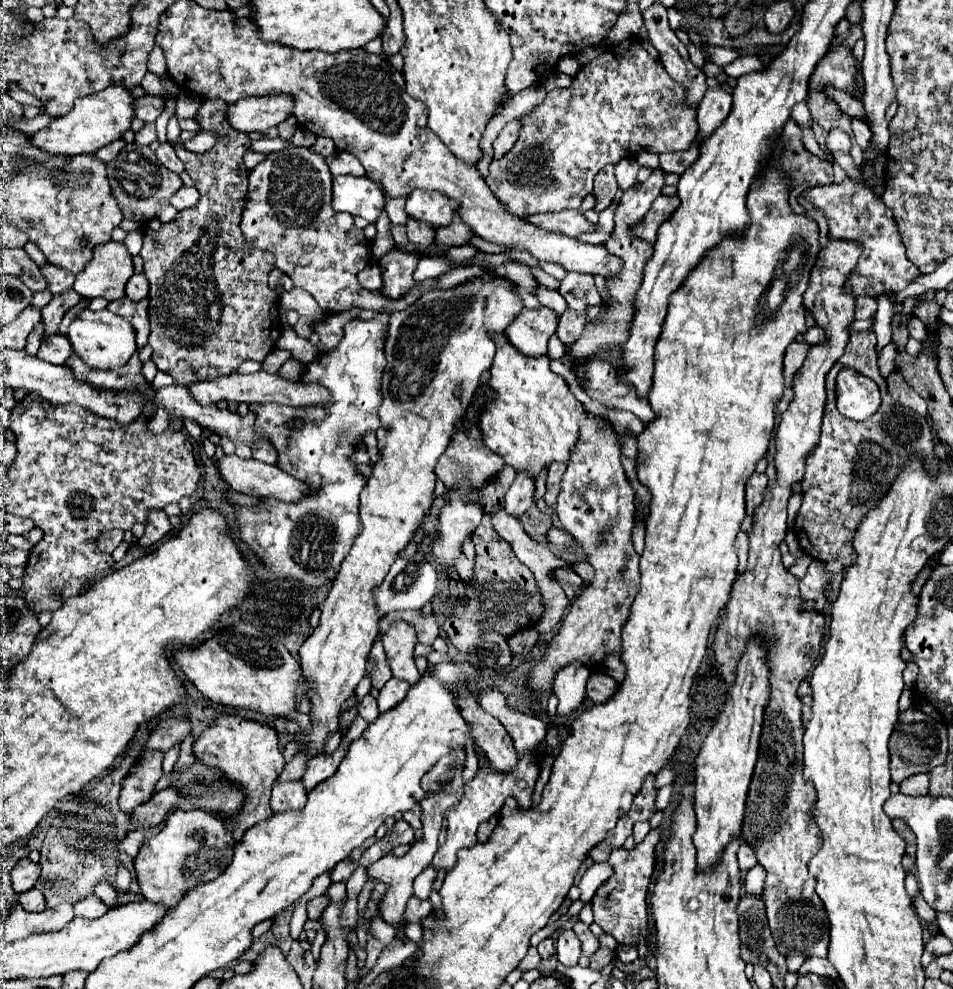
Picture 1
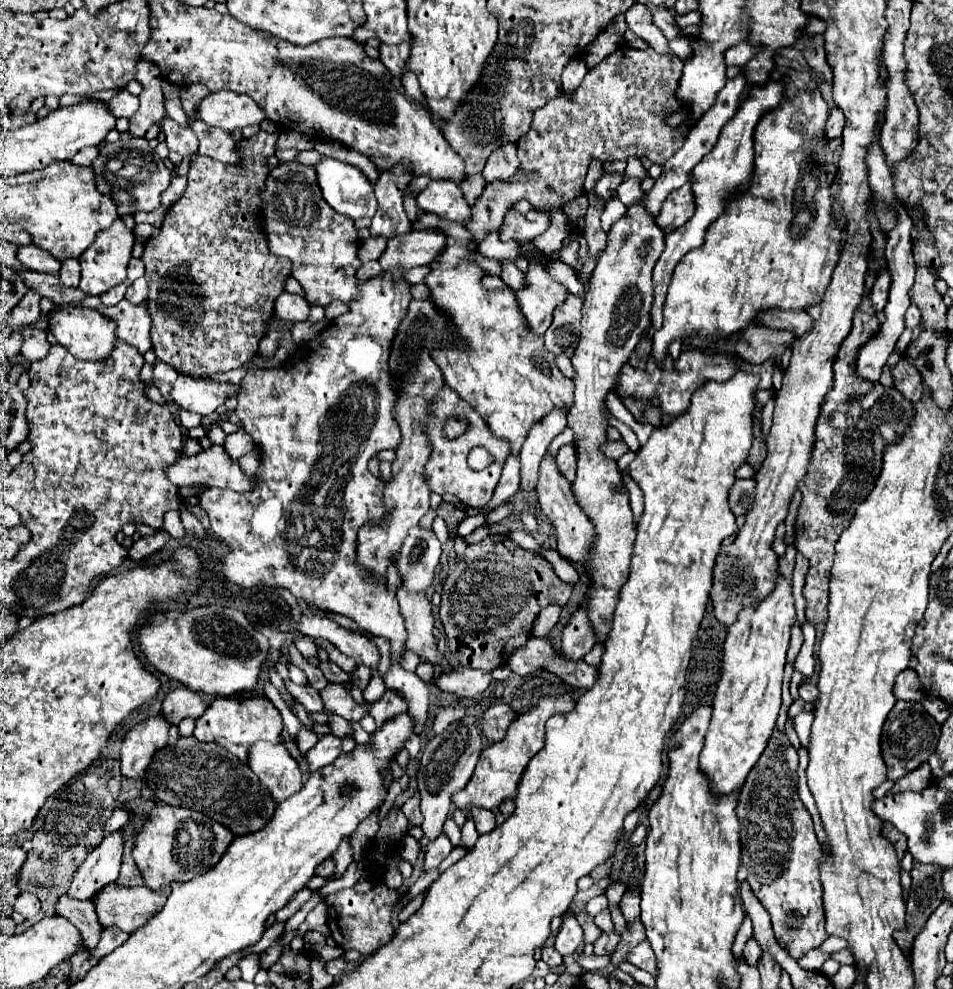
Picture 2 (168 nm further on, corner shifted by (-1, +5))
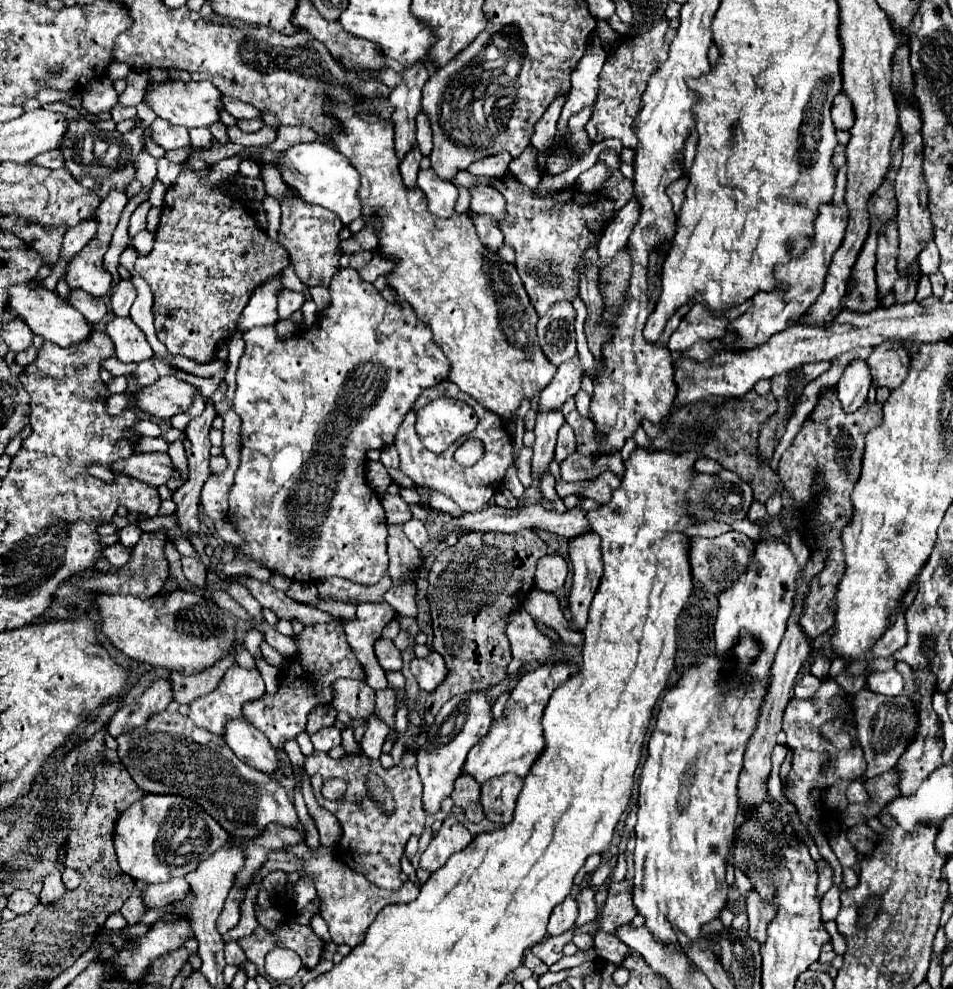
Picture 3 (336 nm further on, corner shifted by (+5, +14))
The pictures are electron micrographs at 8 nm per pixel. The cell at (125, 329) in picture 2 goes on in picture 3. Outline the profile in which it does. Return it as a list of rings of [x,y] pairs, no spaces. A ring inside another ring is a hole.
[[[115,316],[109,324],[107,324],[107,334],[109,338],[113,338],[113,346],[115,346],[115,356],[121,362],[143,362],[153,358],[153,350],[143,334],[143,330],[139,326],[133,324],[131,318],[119,318]]]

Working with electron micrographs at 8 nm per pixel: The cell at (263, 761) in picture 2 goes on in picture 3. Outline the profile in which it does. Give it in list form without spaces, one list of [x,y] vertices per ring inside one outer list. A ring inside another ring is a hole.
[[[233,718],[233,722],[227,722],[223,740],[237,754],[237,758],[251,768],[261,770],[265,774],[273,774],[277,770],[277,750],[273,750],[265,734],[247,720]]]

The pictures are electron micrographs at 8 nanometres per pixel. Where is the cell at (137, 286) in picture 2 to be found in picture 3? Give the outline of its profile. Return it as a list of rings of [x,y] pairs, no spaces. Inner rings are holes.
[[[121,280],[115,288],[113,288],[113,294],[111,294],[111,308],[115,312],[115,316],[129,316],[129,310],[133,306],[137,298],[137,292],[133,288],[133,284],[129,280]]]

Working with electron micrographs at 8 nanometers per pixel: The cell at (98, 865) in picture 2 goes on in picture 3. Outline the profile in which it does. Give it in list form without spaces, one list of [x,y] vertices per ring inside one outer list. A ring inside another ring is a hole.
[[[67,868],[67,870],[63,872],[63,876],[61,876],[61,882],[63,882],[65,890],[75,890],[75,888],[79,886],[79,882],[81,882],[81,876],[79,876],[79,872]]]

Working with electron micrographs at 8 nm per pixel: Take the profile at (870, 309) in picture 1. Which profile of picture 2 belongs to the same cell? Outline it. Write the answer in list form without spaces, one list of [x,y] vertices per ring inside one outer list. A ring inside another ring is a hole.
[[[881,271],[881,273],[877,275],[877,279],[875,279],[875,285],[871,287],[871,291],[869,291],[869,295],[867,295],[867,297],[871,299],[871,305],[875,307],[875,311],[883,311],[883,307],[885,307],[885,303],[887,303],[889,283],[891,283],[889,271]]]

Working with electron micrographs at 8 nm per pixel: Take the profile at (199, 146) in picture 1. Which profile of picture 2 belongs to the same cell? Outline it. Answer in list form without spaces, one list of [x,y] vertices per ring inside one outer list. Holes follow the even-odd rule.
[[[165,119],[163,121],[163,133],[167,135],[167,145],[171,151],[177,151],[183,157],[197,153],[197,137],[189,127],[183,129],[175,121]]]

